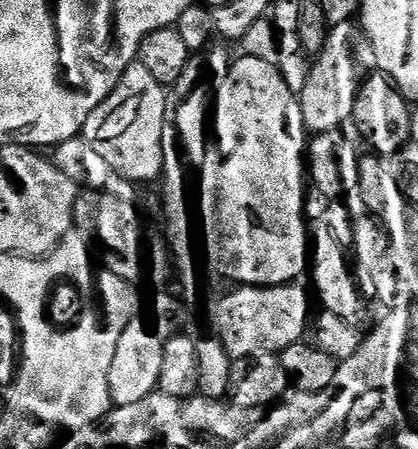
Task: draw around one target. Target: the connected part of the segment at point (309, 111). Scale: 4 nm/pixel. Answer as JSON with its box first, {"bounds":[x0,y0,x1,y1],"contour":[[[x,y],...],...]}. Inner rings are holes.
{"bounds":[300,19,374,134],"contour":[[[350,19],[333,26],[326,34],[322,52],[313,58],[308,83],[304,83],[304,91],[300,94],[302,118],[307,130],[316,134],[342,129],[345,121],[347,124],[353,118],[358,89],[374,68],[374,52],[361,28],[355,22],[353,25]]]}

